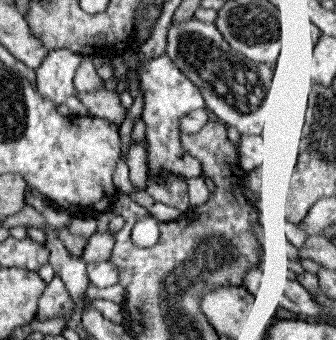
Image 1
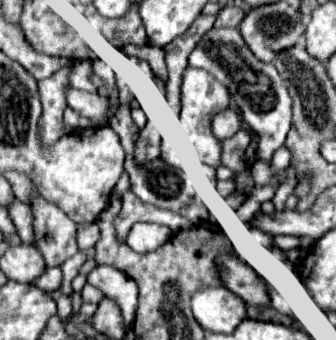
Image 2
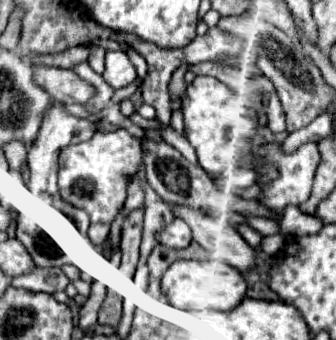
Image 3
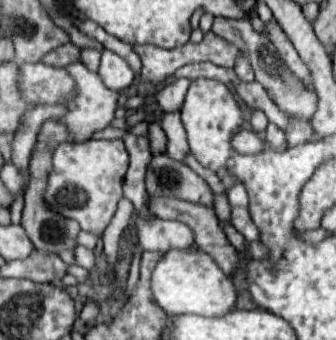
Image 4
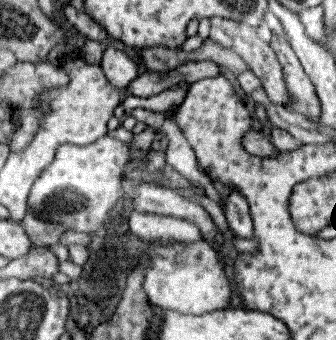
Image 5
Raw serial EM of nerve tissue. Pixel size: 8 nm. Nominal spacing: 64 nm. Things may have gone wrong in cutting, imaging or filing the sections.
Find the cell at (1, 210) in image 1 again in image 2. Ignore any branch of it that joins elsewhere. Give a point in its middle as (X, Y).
(5, 197)

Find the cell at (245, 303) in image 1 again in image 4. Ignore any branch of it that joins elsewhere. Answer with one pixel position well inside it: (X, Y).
(186, 281)

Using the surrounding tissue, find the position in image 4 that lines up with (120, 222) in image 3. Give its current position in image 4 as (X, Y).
(111, 229)

